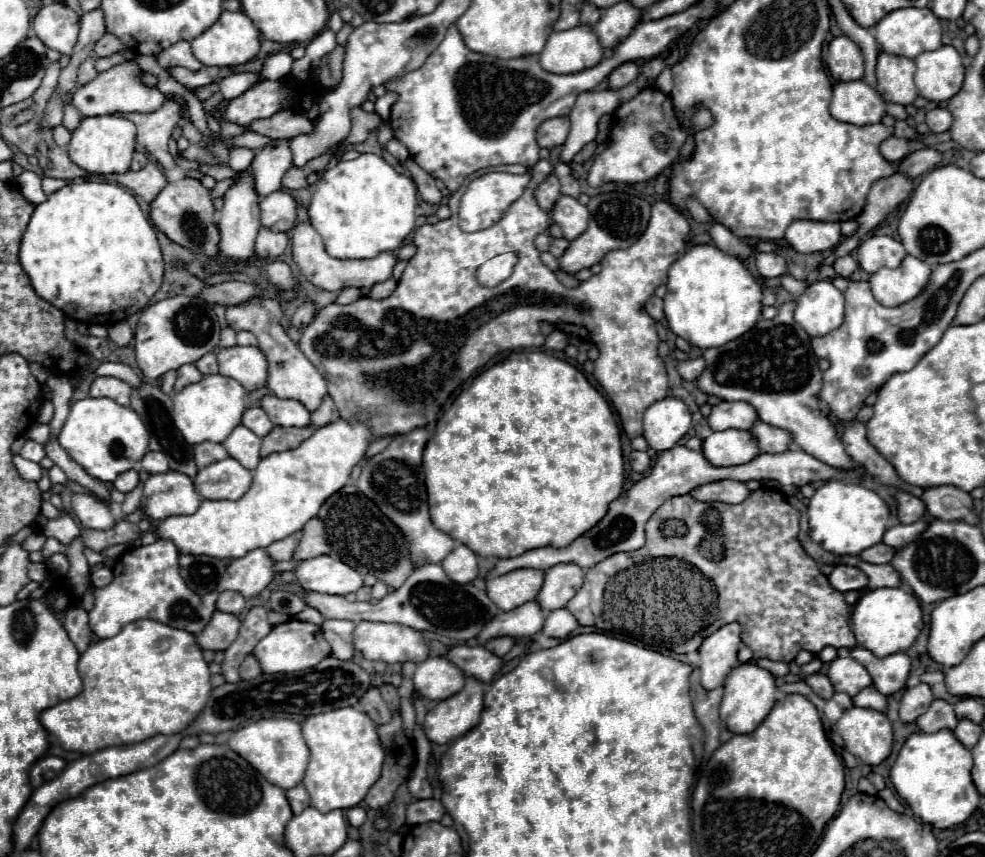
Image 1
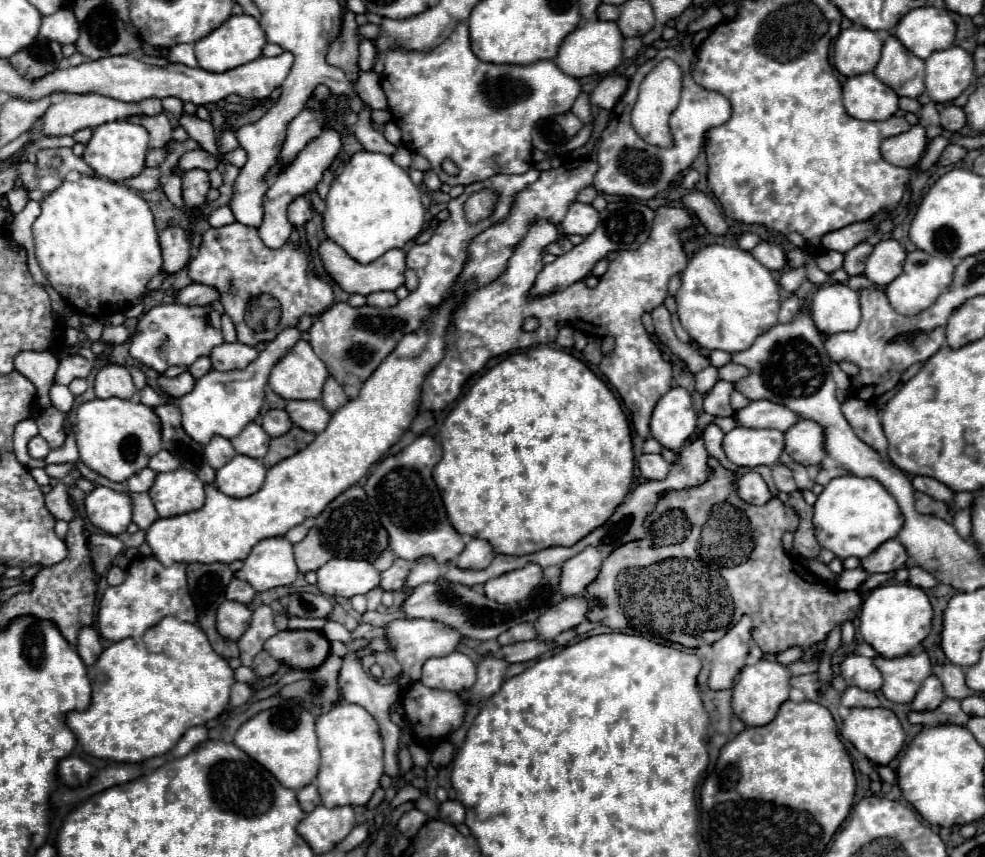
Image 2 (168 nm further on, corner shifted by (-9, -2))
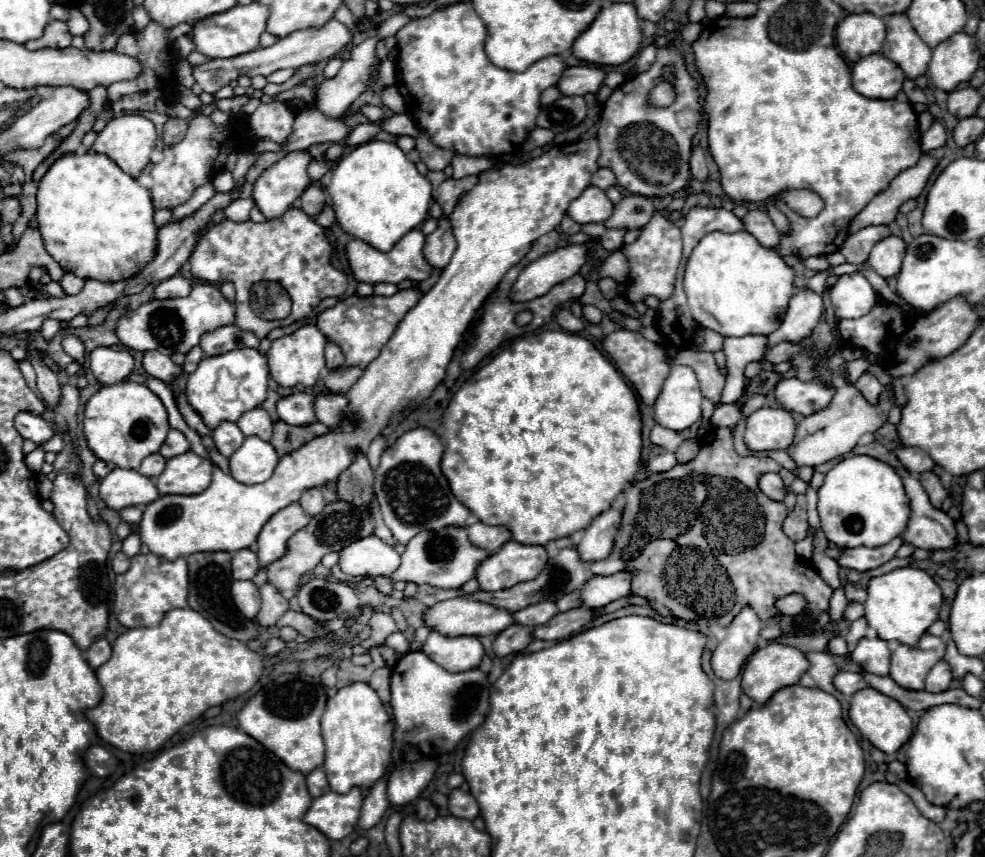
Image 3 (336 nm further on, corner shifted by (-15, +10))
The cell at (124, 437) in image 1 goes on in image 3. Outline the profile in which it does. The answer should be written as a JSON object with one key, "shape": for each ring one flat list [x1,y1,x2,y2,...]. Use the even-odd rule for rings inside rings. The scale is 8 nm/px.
{"shape":[[118,382,112,386,102,386,84,406,84,436,96,458,116,464,118,468,138,470,140,462,158,452,166,434,168,414,160,398,150,392,144,384]]}

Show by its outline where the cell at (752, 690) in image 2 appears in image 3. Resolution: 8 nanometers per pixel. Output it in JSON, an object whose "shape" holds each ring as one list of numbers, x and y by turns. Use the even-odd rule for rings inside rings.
{"shape":[[772,642,766,648,756,650,750,656,750,660,746,662,744,672,742,672,742,690,744,690,746,696,750,696,754,700,754,704,764,706,780,688,798,684,800,676,808,670,808,666,810,664,808,664,806,656,800,650,796,650,792,646,784,646,784,644]]}

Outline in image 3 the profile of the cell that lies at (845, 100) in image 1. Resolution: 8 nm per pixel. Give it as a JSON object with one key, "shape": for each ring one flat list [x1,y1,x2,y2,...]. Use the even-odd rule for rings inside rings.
{"shape":[[882,54,866,56,852,68,852,86,856,92,874,100,894,98,902,90,902,82,904,72]]}

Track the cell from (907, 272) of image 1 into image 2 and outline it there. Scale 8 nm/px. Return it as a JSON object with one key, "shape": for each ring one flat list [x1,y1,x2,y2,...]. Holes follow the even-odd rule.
{"shape":[[922,250,908,252,902,274,896,276,886,286,886,296,888,296,890,304,892,304,892,308,898,314,904,314,904,316,916,316,922,310,930,308,936,302,936,298,952,286,954,268,956,266,954,266,954,262,950,258,936,258,936,256,930,256,928,252,922,252]]}

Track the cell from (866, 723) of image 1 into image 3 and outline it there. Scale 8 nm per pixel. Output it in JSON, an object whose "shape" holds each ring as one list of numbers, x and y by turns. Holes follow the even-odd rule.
{"shape":[[864,688,852,696,848,716,866,740,870,740,878,750,886,754,894,754,896,750,900,750,912,736,912,720,906,710,896,700,884,696,882,692,876,692,874,688]]}

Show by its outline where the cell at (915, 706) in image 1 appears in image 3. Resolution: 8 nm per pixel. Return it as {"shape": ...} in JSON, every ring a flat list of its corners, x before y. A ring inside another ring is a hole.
{"shape":[[940,660,926,676,926,690,928,692,944,692,948,690,952,684,952,672,950,672,950,666]]}

